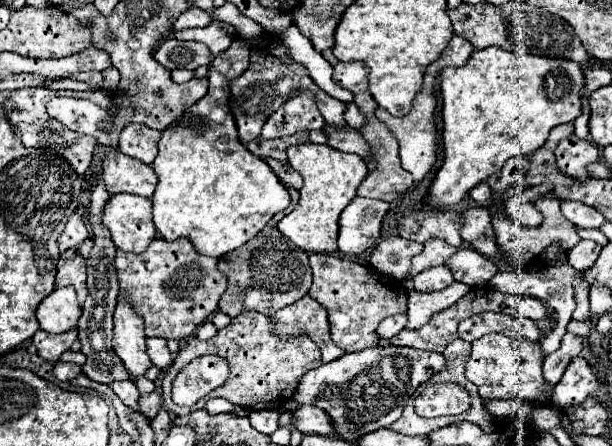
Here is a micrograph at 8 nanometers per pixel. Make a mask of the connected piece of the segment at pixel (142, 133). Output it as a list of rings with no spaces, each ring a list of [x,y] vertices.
[[[128,125],[120,135],[120,151],[150,165],[158,153],[160,135],[160,131],[154,131],[146,125]]]

